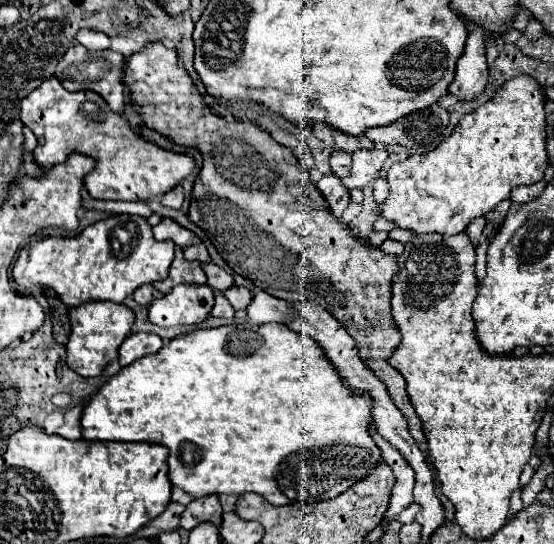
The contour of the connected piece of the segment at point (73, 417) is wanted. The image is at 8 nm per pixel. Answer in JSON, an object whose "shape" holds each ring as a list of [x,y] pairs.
{"shape":[[[72,406],[66,410],[64,414],[64,424],[56,430],[56,434],[68,438],[68,440],[78,440],[82,438],[82,426],[80,426],[80,418],[82,418],[82,410],[84,406]]]}

